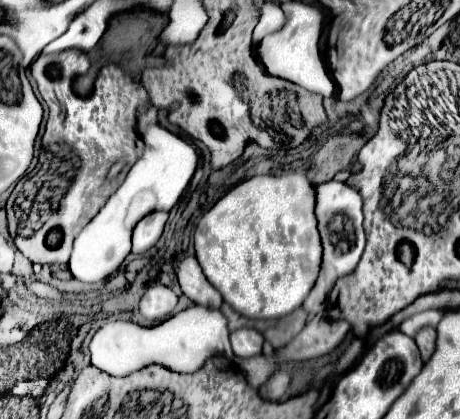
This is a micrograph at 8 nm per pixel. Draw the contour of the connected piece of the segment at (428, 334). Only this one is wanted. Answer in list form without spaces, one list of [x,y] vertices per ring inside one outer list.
[[[423,328],[417,336],[415,336],[415,342],[421,350],[421,360],[427,362],[431,358],[431,354],[435,352],[435,340],[437,340],[437,332],[435,328]]]

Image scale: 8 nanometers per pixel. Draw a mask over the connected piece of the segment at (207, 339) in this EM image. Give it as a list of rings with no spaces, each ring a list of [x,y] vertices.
[[[191,306],[153,328],[143,328],[135,322],[123,320],[107,322],[93,334],[89,350],[95,368],[119,378],[149,364],[161,364],[173,372],[195,372],[213,354],[231,358],[227,320],[219,310],[209,310],[205,306]]]

